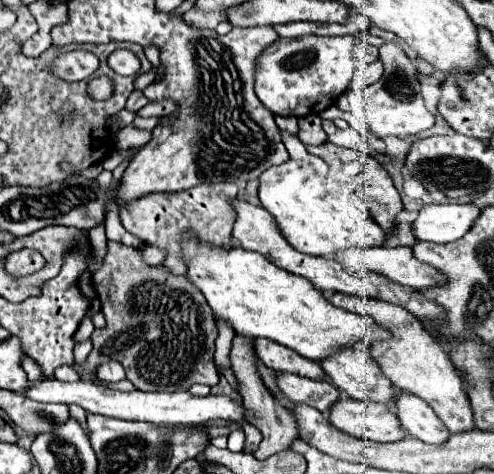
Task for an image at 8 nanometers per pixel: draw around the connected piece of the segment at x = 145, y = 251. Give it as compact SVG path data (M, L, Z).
M141 247L139 251L141 251L143 259L147 259L147 263L151 263L151 265L161 265L167 259L167 253L157 247Z

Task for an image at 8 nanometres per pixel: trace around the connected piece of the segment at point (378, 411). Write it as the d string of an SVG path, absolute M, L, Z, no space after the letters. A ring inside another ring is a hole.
M339 399L329 411L329 419L339 431L367 441L393 443L405 439L397 415L383 403Z

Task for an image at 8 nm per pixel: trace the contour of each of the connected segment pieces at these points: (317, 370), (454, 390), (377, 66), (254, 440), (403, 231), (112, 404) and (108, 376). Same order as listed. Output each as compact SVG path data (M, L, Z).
M255 339L255 353L265 363L265 367L273 371L293 373L293 375L301 375L309 379L325 379L325 373L317 363L311 363L309 359L295 355L295 351L271 339Z
M331 293L329 301L345 311L371 315L375 323L379 323L381 327L393 333L391 341L375 343L375 347L371 347L371 355L377 359L379 367L383 369L383 375L387 375L399 391L415 395L425 403L429 403L451 433L463 433L475 429L471 401L463 391L463 383L457 369L453 367L453 363L449 361L437 339L425 329L423 323L419 323L419 319L415 319L409 311L403 311L403 307L395 307L393 303L379 303L377 299Z
M375 61L371 65L367 65L365 69L359 69L351 81L351 89L361 89L361 87L367 87L371 83L375 83L379 77L383 75L383 63L381 61Z
M243 423L243 431L245 431L245 437L247 437L247 441L245 441L245 449L243 449L243 451L253 453L255 447L259 447L261 433L259 433L259 429L257 429L255 425L251 425L251 423Z
M405 223L395 227L395 235L387 235L387 245L389 247L397 247L397 245L413 247L415 243L417 243L417 239L415 239L415 235L411 231L411 225L405 225Z
M43 379L37 381L35 387L25 391L31 399L41 401L41 403L77 403L81 405L87 413L99 413L107 417L117 417L117 419L127 419L127 421L145 421L145 423L155 423L155 425L205 425L209 421L225 421L225 423L241 423L247 421L247 409L239 403L235 403L227 395L207 395L207 397L197 397L191 395L189 391L175 391L175 393L143 393L143 391L113 391L105 389L95 383L87 381L75 381L75 383L63 383L57 379Z
M109 361L99 367L97 377L99 377L99 381L121 381L121 379L125 379L125 371L123 371L121 363Z

